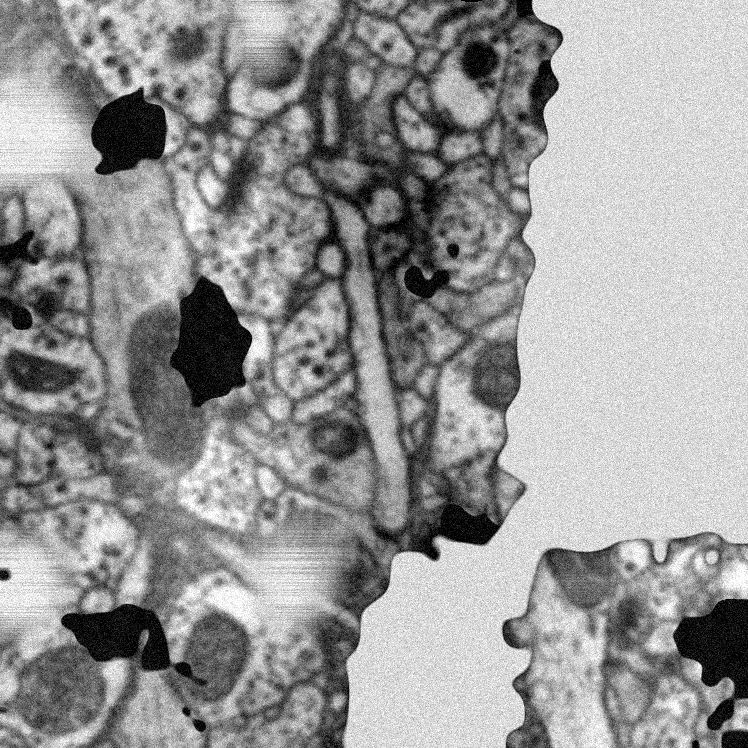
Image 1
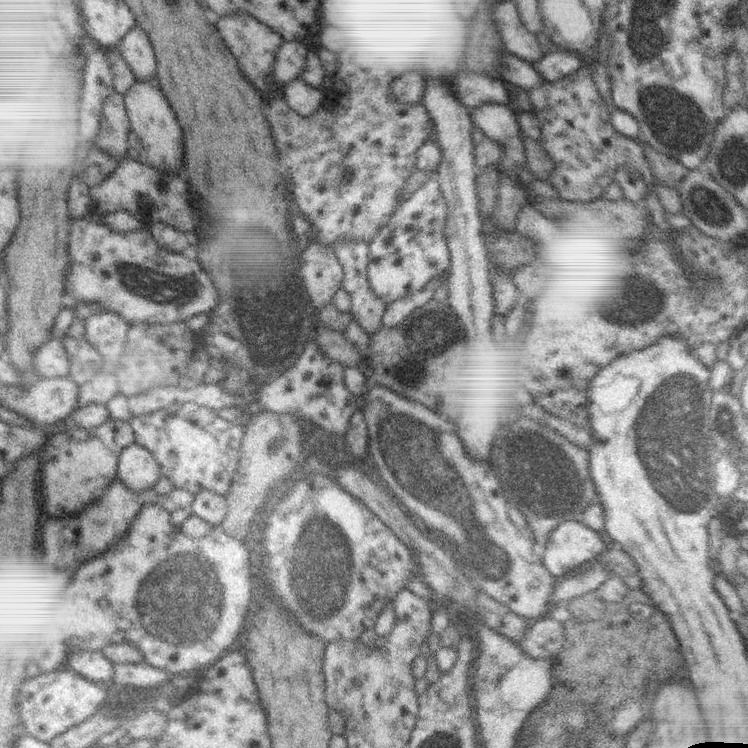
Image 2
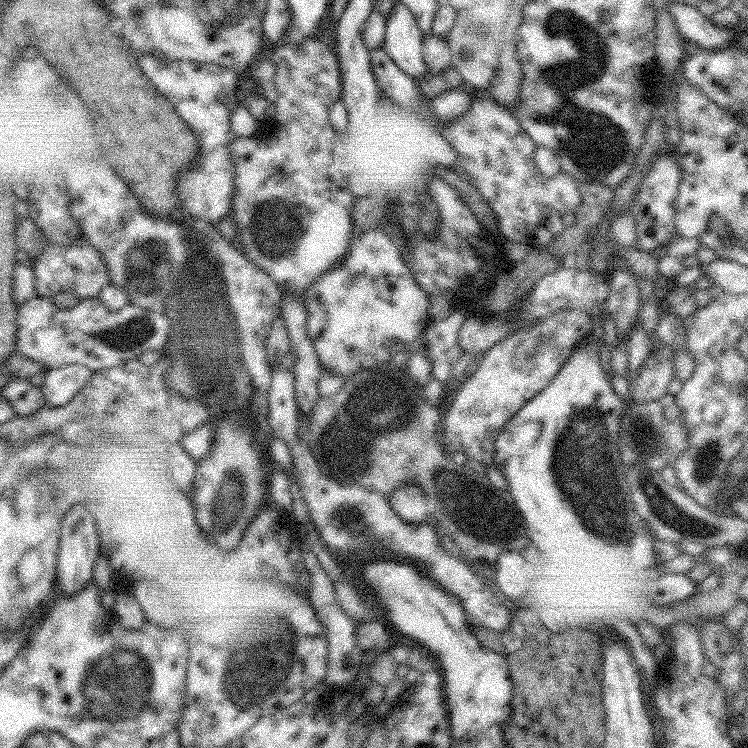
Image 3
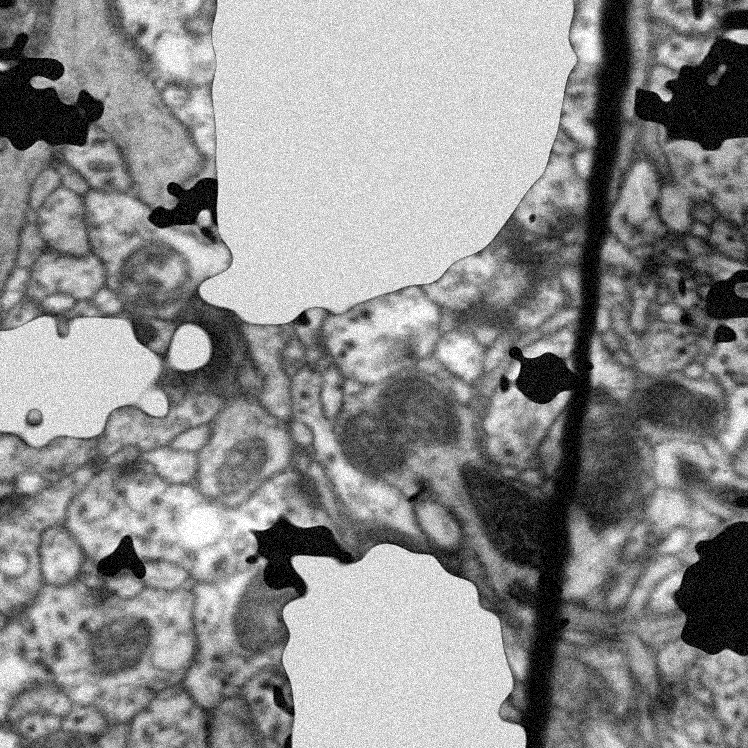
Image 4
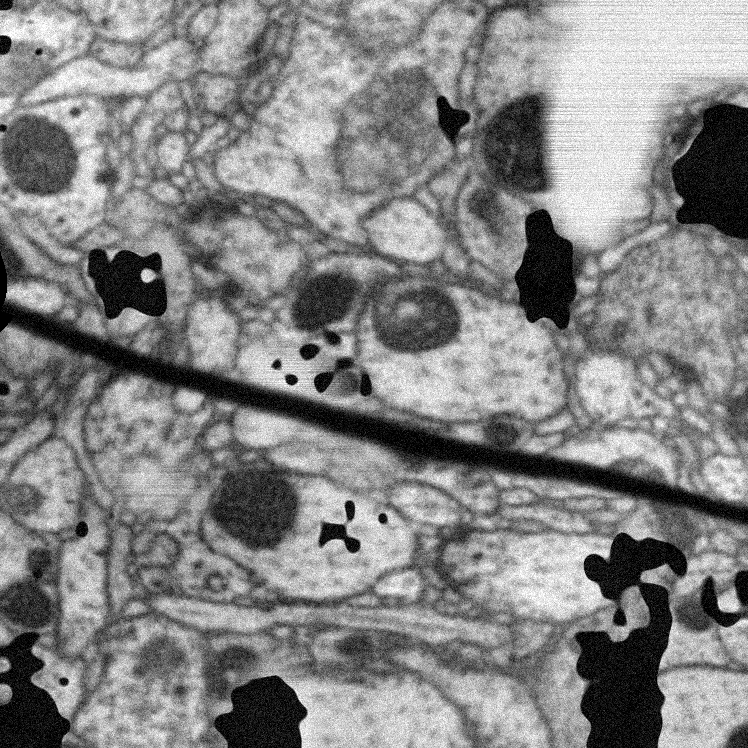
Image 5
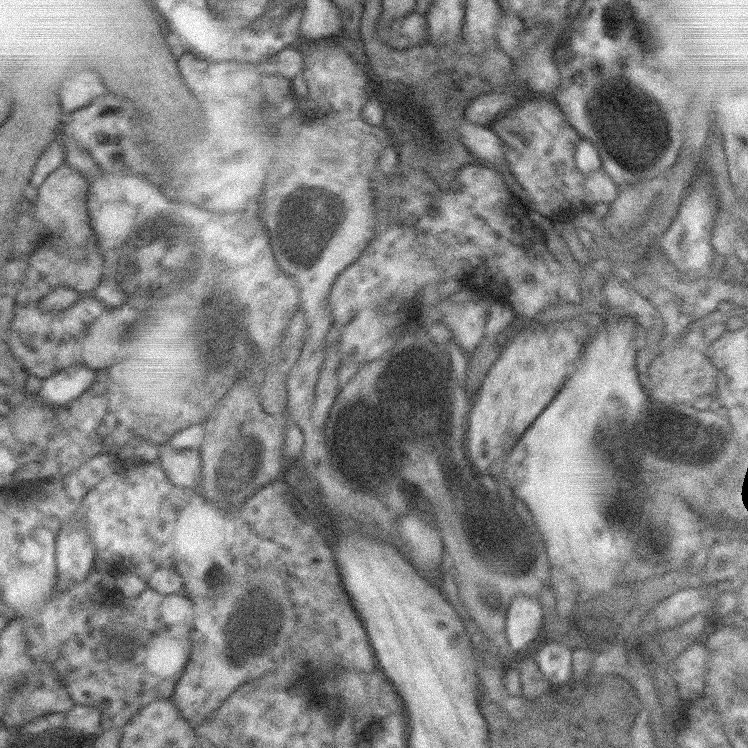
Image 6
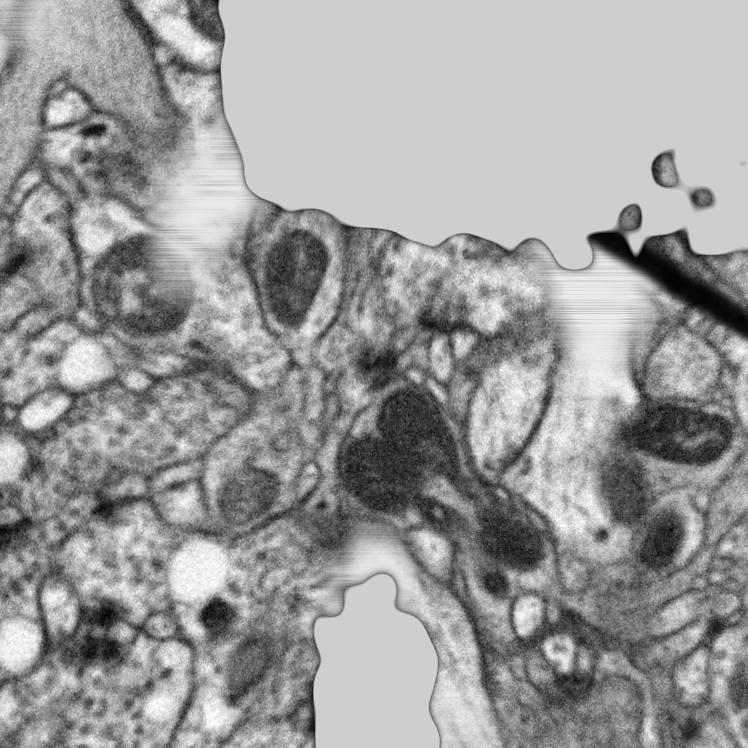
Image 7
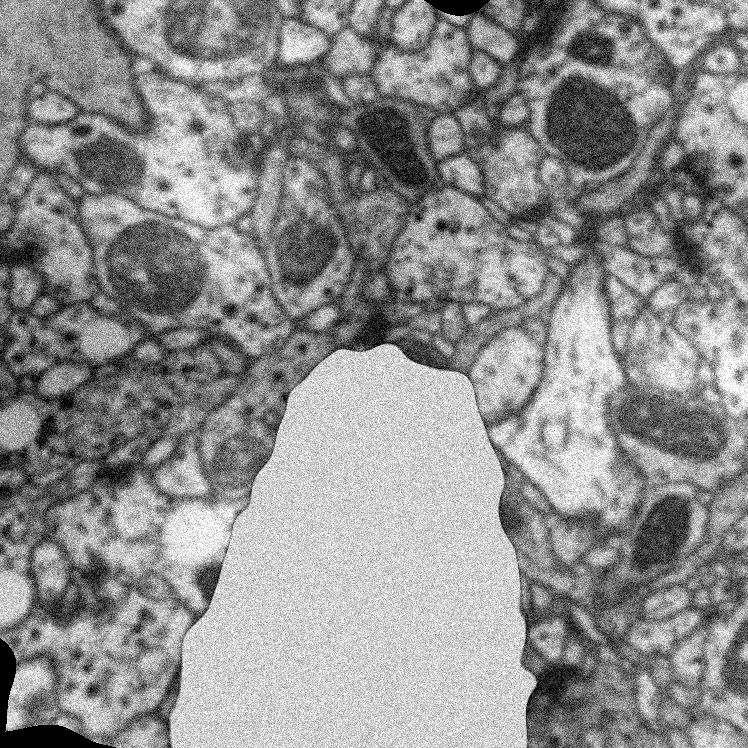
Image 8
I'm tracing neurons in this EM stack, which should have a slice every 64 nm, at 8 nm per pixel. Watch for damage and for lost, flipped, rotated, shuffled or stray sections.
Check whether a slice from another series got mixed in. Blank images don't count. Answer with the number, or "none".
5

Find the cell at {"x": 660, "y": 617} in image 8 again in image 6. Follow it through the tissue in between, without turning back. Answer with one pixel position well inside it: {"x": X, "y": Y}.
{"x": 681, "y": 607}

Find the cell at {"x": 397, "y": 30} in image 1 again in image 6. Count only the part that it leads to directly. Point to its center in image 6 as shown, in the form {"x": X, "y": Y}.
{"x": 482, "y": 15}

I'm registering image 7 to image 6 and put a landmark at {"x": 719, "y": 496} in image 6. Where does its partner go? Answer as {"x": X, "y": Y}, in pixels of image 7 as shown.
{"x": 724, "y": 492}

